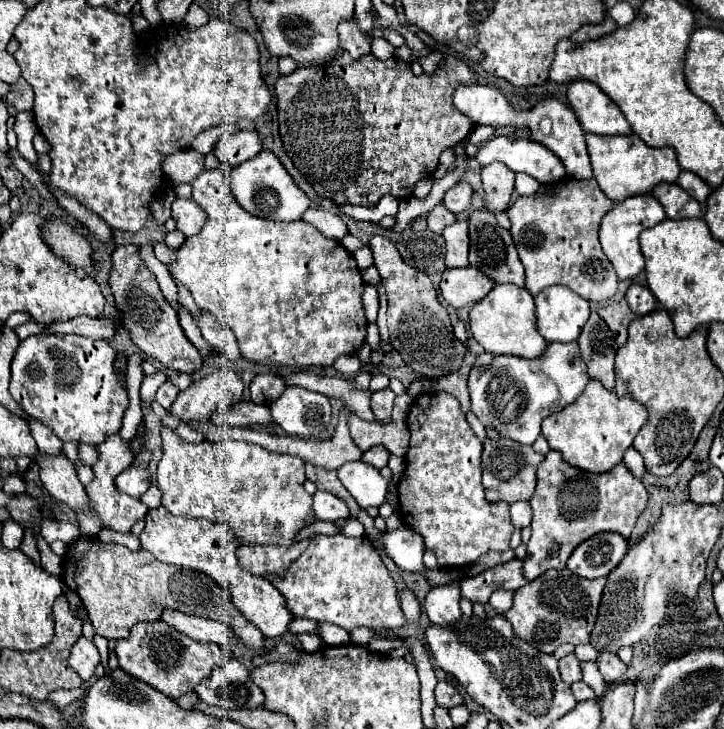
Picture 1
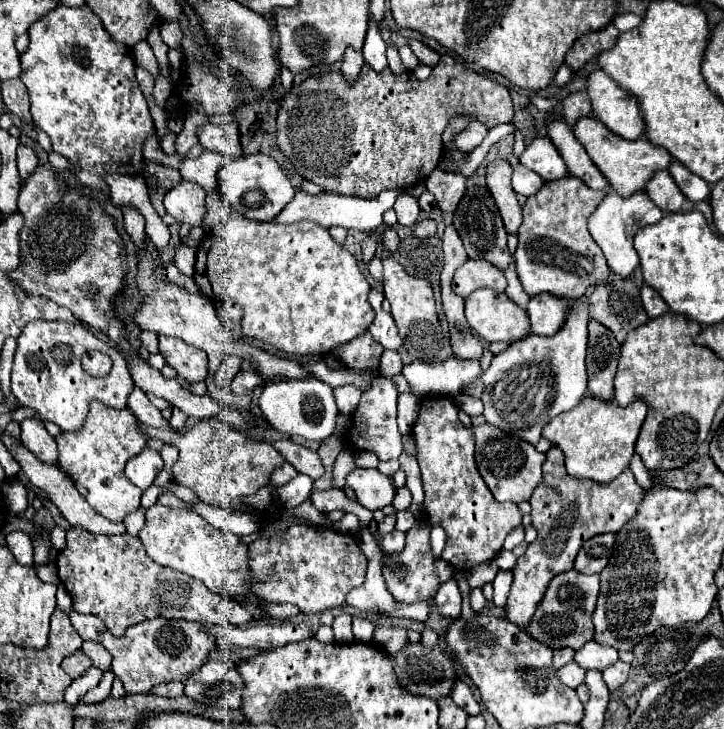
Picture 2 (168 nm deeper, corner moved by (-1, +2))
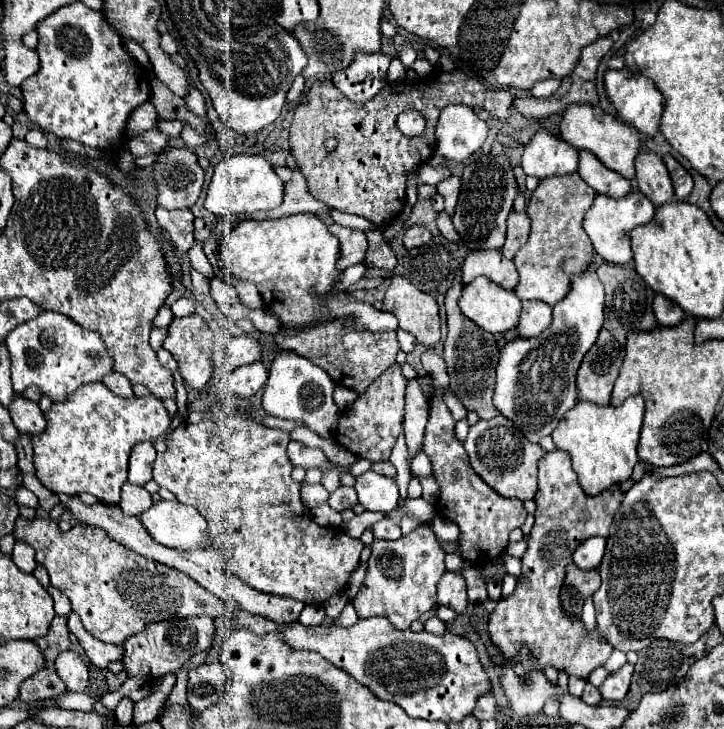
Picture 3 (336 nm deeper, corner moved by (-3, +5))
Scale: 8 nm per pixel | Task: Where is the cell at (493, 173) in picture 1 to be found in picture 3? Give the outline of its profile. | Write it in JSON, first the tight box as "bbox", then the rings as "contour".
{"bbox":[502,210,530,258],"contour":[[[512,210],[506,224],[508,224],[508,236],[506,236],[506,244],[502,248],[502,254],[506,258],[514,258],[514,254],[520,250],[520,246],[528,240],[530,218],[528,218],[528,214],[520,214],[520,212]]]}

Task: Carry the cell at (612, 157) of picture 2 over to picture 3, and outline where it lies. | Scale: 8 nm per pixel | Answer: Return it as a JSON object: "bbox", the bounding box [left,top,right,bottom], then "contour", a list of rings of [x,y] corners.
{"bbox":[560,104,644,180],"contour":[[[572,104],[564,110],[564,118],[560,122],[560,138],[566,140],[574,148],[584,148],[592,152],[606,168],[618,172],[620,176],[634,180],[636,178],[636,156],[644,148],[642,134],[636,132],[632,126],[622,124],[612,114],[602,112],[598,106],[592,104]]]}

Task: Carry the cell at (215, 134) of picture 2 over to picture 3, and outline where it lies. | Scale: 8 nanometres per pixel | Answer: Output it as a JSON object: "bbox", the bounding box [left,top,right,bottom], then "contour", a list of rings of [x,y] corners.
{"bbox":[158,120,186,138],"contour":[[[160,120],[158,122],[158,130],[164,132],[164,134],[168,134],[168,136],[174,136],[174,138],[178,138],[182,134],[184,126],[186,124],[180,122],[180,120]]]}

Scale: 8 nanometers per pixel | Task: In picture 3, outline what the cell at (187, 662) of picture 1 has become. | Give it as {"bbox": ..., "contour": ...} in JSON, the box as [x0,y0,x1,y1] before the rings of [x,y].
{"bbox":[122,616,214,682],"contour":[[[210,616],[154,622],[124,642],[122,664],[128,676],[144,678],[144,682],[150,682],[164,674],[176,674],[184,666],[184,662],[188,662],[190,656],[210,648],[212,638],[214,638],[214,620]]]}

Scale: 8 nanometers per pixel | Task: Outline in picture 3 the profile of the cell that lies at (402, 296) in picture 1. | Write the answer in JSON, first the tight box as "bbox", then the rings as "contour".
{"bbox":[384,276,440,348],"contour":[[[390,276],[384,308],[398,318],[402,330],[416,336],[418,344],[432,348],[440,340],[440,316],[436,300],[412,286],[404,276]]]}

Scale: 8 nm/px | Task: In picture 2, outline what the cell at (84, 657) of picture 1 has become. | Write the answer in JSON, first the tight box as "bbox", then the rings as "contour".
{"bbox":[60,651,92,679],"contour":[[[76,651],[74,655],[68,655],[62,659],[60,665],[72,679],[82,677],[90,667],[92,667],[92,659],[88,655],[84,655],[84,651]]]}

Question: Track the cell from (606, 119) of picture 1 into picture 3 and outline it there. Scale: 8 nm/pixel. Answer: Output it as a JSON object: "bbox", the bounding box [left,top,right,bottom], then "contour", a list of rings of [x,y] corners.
{"bbox":[604,68,664,136],"contour":[[[628,68],[622,70],[608,70],[604,74],[604,88],[608,94],[610,104],[616,110],[616,118],[622,120],[624,124],[634,126],[646,136],[654,136],[660,128],[660,116],[662,116],[662,106],[664,106],[664,96],[660,96],[658,88],[654,86],[652,80],[644,78],[642,74],[630,72]]]}

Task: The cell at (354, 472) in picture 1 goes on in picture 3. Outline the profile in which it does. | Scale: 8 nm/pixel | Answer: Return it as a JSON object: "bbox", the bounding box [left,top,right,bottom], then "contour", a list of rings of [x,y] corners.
{"bbox":[354,470,400,514],"contour":[[[374,470],[358,476],[354,488],[358,492],[358,502],[372,512],[388,514],[400,500],[396,480],[390,476],[382,476]]]}

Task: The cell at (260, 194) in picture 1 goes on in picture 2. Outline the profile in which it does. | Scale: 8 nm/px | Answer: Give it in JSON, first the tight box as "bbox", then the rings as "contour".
{"bbox":[218,155,294,221],"contour":[[[246,155],[226,163],[218,171],[218,187],[222,199],[232,211],[254,221],[272,221],[282,207],[290,203],[290,197],[294,197],[292,183],[282,173],[280,165],[268,155]]]}

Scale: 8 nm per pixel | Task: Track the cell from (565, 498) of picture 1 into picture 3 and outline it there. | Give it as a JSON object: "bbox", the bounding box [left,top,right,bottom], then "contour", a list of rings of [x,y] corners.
{"bbox":[490,450,624,678],"contour":[[[554,450],[540,460],[538,492],[536,492],[536,522],[530,532],[528,550],[522,556],[522,574],[512,596],[498,600],[490,614],[492,642],[502,650],[504,658],[512,658],[516,650],[526,644],[538,658],[540,666],[554,664],[566,674],[588,678],[588,674],[602,666],[612,646],[606,644],[598,632],[588,636],[584,624],[576,618],[568,618],[560,608],[560,588],[566,576],[566,566],[572,562],[574,550],[590,536],[608,536],[624,492],[620,486],[612,486],[598,496],[588,496],[580,488],[576,474],[570,466],[568,452]]]}

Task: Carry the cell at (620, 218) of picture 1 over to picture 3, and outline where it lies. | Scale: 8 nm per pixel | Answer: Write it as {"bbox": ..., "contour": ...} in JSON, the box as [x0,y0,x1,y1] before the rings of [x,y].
{"bbox":[584,190,656,266],"contour":[[[632,190],[622,198],[612,198],[612,196],[596,196],[592,208],[588,210],[586,218],[584,218],[584,230],[590,236],[590,242],[596,250],[596,254],[600,254],[606,262],[616,264],[616,266],[626,266],[628,262],[632,262],[632,248],[630,248],[630,230],[640,226],[640,224],[648,224],[652,222],[656,214],[656,206],[640,192],[640,190]]]}

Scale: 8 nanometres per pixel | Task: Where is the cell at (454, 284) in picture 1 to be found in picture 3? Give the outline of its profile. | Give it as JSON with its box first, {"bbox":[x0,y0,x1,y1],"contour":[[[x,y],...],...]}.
{"bbox":[462,250,518,290],"contour":[[[496,250],[468,254],[462,264],[462,272],[464,272],[464,284],[470,284],[478,276],[486,276],[488,280],[496,282],[506,290],[514,290],[514,286],[518,284],[514,262],[504,258]]]}

